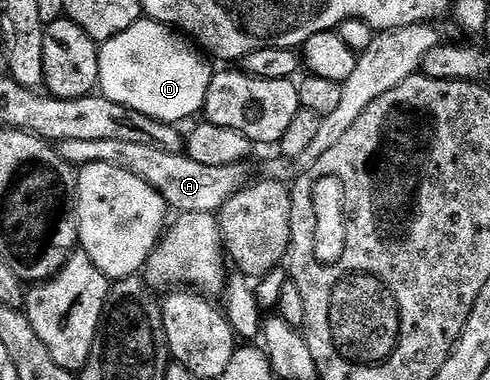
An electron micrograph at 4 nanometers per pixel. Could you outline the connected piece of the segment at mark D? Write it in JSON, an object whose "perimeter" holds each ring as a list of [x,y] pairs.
{"perimeter":[[[148,17],[104,40],[97,56],[100,94],[118,108],[130,107],[130,112],[174,125],[204,108],[209,82],[215,74],[214,68],[209,68],[210,60],[180,30]]]}

